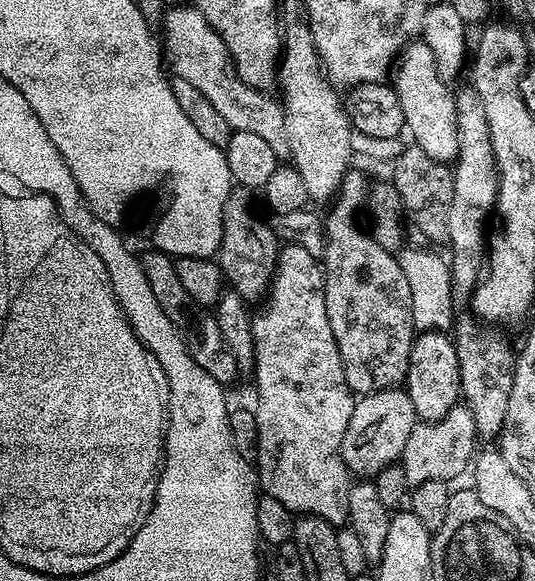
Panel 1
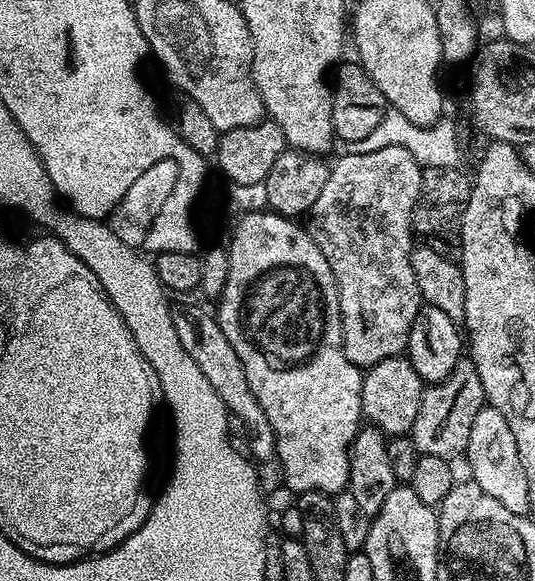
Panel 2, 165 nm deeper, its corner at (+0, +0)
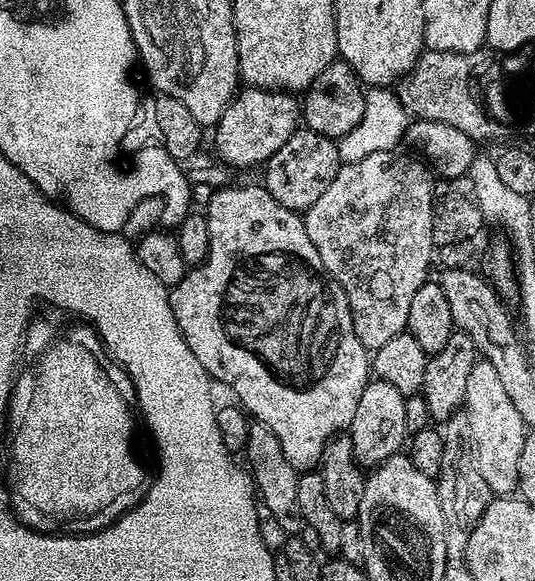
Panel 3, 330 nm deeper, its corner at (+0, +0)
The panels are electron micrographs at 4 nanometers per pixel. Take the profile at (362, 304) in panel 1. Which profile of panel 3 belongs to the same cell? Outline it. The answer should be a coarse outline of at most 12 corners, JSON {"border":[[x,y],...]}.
{"border":[[341,164],[302,219],[378,349],[434,260],[433,169]]}

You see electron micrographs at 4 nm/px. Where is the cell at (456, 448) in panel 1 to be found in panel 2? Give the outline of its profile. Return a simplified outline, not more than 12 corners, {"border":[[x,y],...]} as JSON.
{"border":[[462,358],[424,389],[410,433],[419,455],[463,457],[485,404]]}

